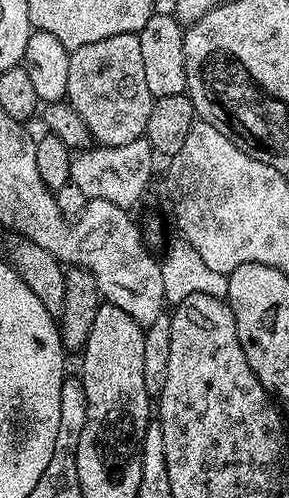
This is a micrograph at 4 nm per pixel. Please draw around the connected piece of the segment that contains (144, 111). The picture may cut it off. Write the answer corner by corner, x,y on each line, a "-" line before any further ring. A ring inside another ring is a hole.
118,33
71,52
66,99
78,109
99,146
122,146
143,136
154,100
146,85
139,34

